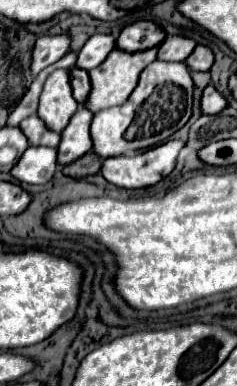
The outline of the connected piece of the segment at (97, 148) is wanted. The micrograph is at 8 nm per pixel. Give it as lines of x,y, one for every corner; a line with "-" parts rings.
154,61
144,69
134,93
128,97
124,105
110,107
94,115
92,151
98,157
108,159
160,145
188,123
188,119
192,117
192,105
194,105
194,81
192,71
188,71
188,65
184,65
184,61
182,63

